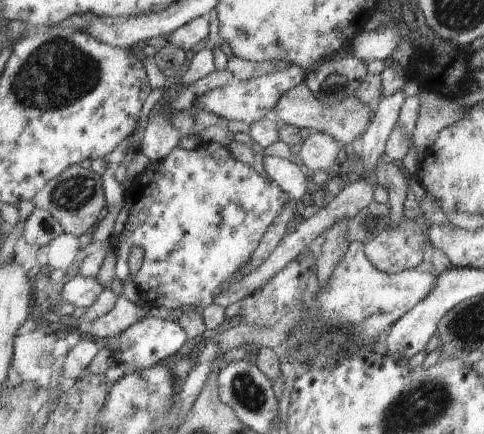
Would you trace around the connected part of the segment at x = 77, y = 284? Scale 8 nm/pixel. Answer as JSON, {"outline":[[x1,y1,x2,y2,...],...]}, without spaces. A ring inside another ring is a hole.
{"outline":[[79,273,61,290,63,302,73,303,76,307,90,307,107,287,96,277,86,277]]}

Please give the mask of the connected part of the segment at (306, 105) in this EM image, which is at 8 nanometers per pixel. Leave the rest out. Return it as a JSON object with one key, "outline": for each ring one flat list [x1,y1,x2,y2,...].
{"outline":[[304,82,295,88,288,90,274,108,273,117,279,124,290,124,297,128,308,128,311,131,319,131,332,136,342,145,347,145,361,137,369,128,373,111,370,105,363,104,356,96,348,95,336,105,328,105,324,101,316,99]]}

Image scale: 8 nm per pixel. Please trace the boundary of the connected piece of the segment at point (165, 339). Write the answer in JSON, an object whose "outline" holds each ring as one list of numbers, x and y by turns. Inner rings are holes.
{"outline":[[169,316,167,318,147,317,124,332,120,336,119,345,115,346,113,350,116,362,124,363,125,366,131,367,134,372,147,373,153,367,165,364,165,361,172,358,174,354,178,354,188,341,188,334,178,321,172,320]]}

